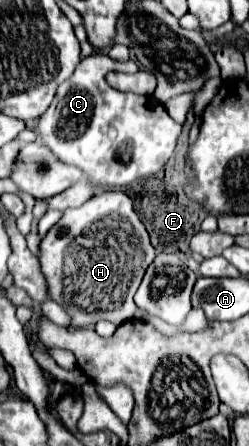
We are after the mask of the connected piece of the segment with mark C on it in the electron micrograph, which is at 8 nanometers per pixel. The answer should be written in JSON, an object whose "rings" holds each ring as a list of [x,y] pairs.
{"rings":[[[102,52],[84,56],[76,66],[74,74],[58,86],[52,106],[38,118],[38,140],[46,144],[62,162],[78,166],[96,188],[116,190],[128,186],[138,178],[148,178],[158,170],[162,170],[176,148],[176,140],[182,132],[182,124],[174,122],[166,114],[164,104],[160,104],[156,98],[114,90],[106,82],[106,74],[110,70],[138,70],[138,64],[132,60],[116,62]]]}

